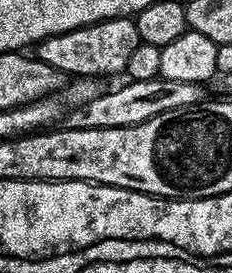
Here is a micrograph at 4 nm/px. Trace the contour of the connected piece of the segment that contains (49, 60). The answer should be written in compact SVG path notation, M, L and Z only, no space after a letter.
M112 18L96 22L83 28L75 28L71 32L63 32L59 36L45 38L37 43L35 56L43 60L43 64L51 64L61 75L73 74L74 79L100 79L101 74L121 74L127 68L127 60L131 60L135 48L142 40L133 18Z

